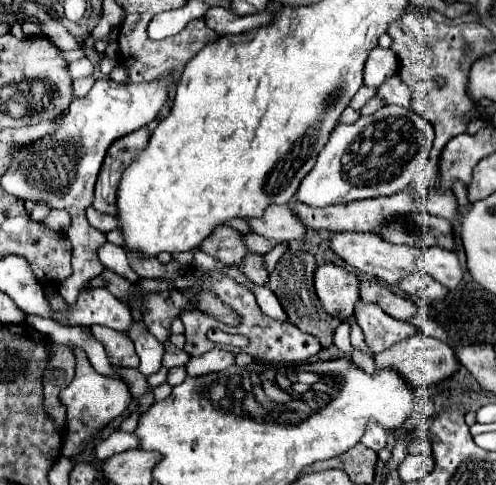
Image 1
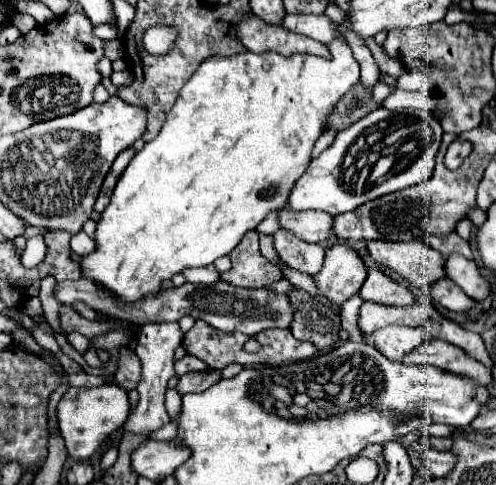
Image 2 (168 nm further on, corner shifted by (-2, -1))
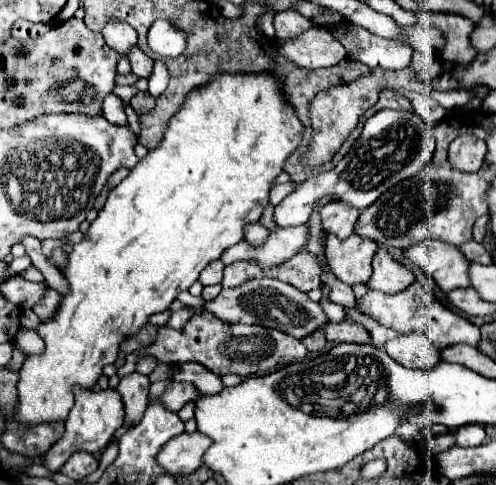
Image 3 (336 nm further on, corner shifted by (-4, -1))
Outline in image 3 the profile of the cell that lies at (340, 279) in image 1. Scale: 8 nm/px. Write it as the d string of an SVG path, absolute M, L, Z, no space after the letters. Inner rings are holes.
M351 234L345 240L337 236L327 236L327 262L333 274L353 286L365 284L371 278L371 260L377 252L377 242L371 238L363 238L359 234Z

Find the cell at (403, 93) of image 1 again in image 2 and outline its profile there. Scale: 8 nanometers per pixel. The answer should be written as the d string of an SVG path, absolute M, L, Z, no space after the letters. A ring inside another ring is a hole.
M405 72L397 78L399 90L413 90L413 92L427 92L431 90L431 82L425 72Z

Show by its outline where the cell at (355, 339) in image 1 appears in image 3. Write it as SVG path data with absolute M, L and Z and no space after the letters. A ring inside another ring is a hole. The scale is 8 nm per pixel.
M417 280L409 288L397 292L397 294L385 294L379 290L369 290L361 298L361 304L363 304L363 310L367 314L371 314L377 322L381 322L383 326L389 326L397 332L423 332L423 334L427 334L429 340L433 342L433 346L437 346L437 350L443 350L443 348L453 346L453 344L471 344L471 346L479 344L479 328L475 324L471 324L469 320L465 320L463 316L445 308Z

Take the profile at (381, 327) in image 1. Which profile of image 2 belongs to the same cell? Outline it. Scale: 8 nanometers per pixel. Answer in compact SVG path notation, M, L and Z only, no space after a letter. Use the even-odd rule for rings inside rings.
M391 324L387 328L379 328L373 332L373 346L385 354L389 360L401 360L407 352L421 346L429 334L423 328L409 328L409 326L397 326Z

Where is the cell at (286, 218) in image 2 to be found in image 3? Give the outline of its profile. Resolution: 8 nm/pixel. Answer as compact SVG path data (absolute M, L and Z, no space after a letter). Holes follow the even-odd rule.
M331 202L321 208L323 230L339 238L347 238L353 234L353 228L359 216L361 216L361 210L353 210L353 206L349 206L347 202Z

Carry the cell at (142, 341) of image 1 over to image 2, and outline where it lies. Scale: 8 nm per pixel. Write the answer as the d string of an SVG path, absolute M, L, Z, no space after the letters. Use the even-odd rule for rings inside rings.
M177 322L141 326L135 352L137 352L141 364L143 364L143 376L141 376L141 380L137 384L139 402L129 412L129 418L127 418L125 426L123 426L125 430L139 432L139 434L149 434L149 432L165 426L171 420L165 406L163 406L163 394L167 390L167 380L175 374L173 372L173 354L175 354L175 348L181 344L181 338L183 338L183 334L181 334Z

